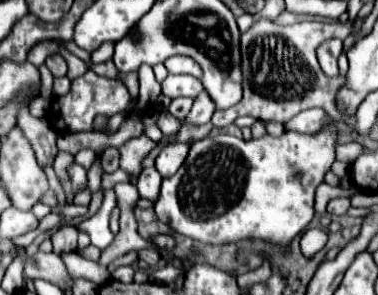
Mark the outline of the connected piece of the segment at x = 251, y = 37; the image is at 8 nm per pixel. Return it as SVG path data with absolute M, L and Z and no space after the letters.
M255 19L255 23L241 33L241 71L243 71L243 99L225 109L215 111L211 123L215 127L227 127L237 117L249 115L259 121L275 121L287 123L297 113L321 107L325 109L333 121L343 123L351 129L357 127L357 117L347 117L335 105L339 87L343 87L345 77L325 77L317 63L317 47L331 37L347 37L351 33L351 23L321 23L321 21L305 21L297 25L275 25L269 19Z

